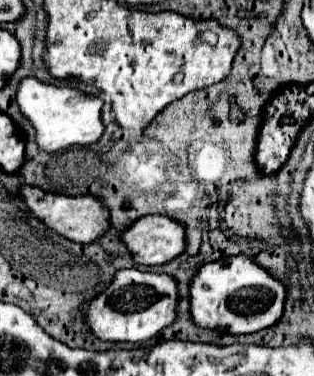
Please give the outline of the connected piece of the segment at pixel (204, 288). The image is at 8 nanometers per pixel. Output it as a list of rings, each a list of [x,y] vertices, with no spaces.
[[[234,255],[204,265],[194,275],[194,281],[190,285],[190,295],[192,295],[190,299],[192,321],[202,329],[220,329],[228,333],[256,333],[260,329],[272,327],[274,323],[280,321],[286,303],[286,287],[282,285],[282,281],[264,271],[264,267],[256,265],[256,261],[252,261],[252,257],[246,255]]]

